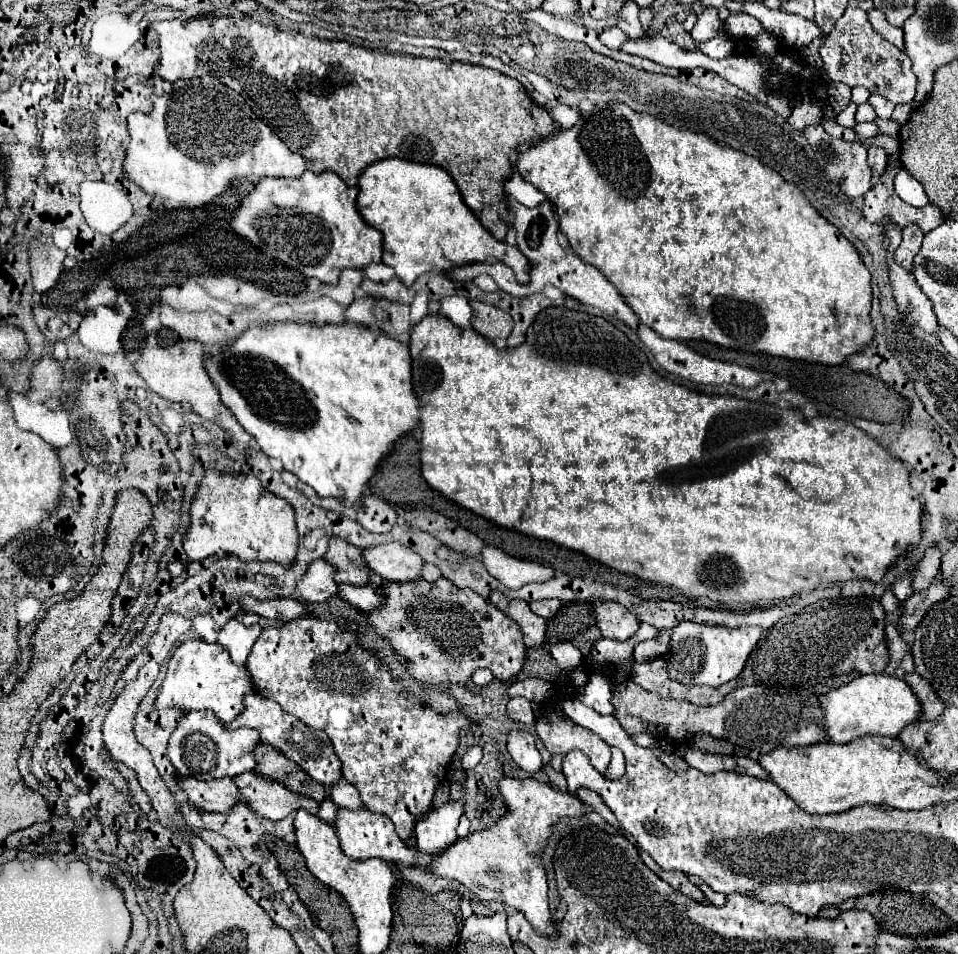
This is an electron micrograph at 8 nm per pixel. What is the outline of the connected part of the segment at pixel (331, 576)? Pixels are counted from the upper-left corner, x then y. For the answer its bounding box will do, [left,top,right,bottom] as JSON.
[297,559,339,603]

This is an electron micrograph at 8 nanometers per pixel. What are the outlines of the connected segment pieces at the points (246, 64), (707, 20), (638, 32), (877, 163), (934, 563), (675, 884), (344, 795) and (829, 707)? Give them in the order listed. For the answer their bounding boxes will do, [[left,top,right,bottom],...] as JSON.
[[153,15,559,241],[690,9,721,41],[617,1,649,39],[867,147,888,173],[913,543,941,591],[639,849,705,903],[331,779,363,811],[821,673,923,743]]

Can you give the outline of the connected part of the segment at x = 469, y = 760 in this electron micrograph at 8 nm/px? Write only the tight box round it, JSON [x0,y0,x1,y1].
[461,745,483,769]

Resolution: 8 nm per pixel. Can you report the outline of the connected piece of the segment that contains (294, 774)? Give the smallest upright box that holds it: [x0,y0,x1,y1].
[255,745,327,801]

